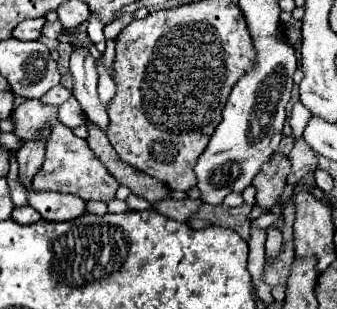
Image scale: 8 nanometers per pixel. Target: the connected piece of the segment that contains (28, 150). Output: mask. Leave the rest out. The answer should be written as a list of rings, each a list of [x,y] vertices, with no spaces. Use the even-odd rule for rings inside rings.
[[[44,131],[44,135],[36,143],[24,143],[24,147],[20,147],[16,151],[16,157],[20,163],[18,181],[22,187],[28,187],[32,183],[34,175],[38,173],[38,169],[44,163],[44,137],[46,135],[48,135],[48,131]]]

